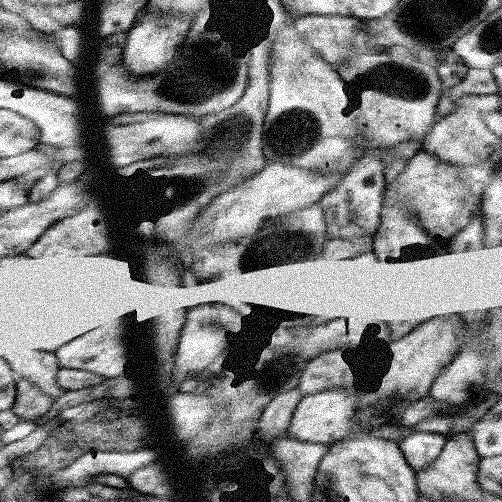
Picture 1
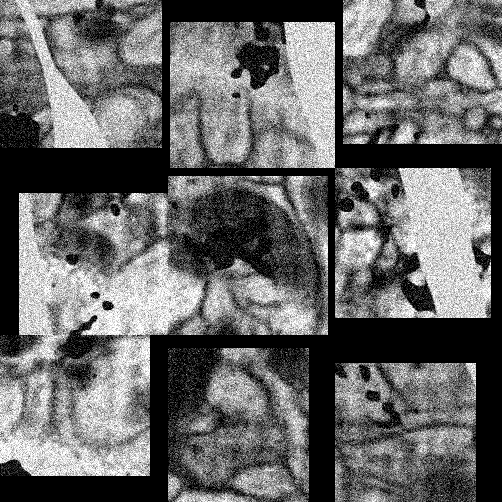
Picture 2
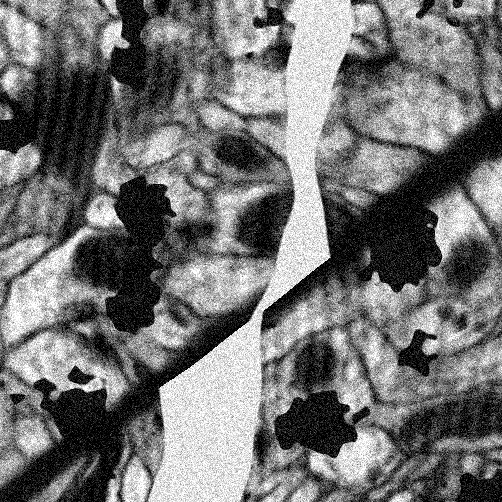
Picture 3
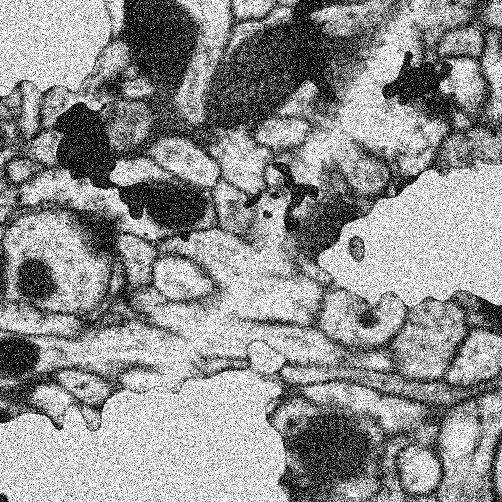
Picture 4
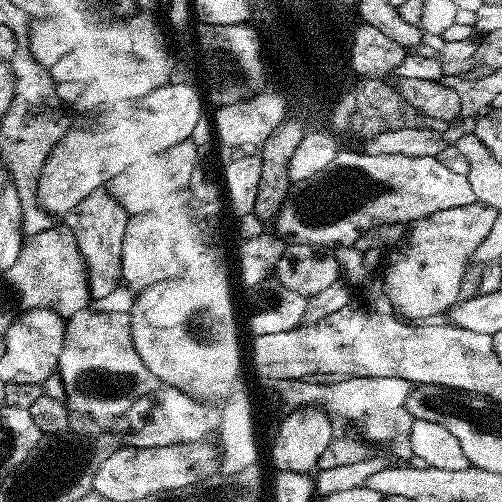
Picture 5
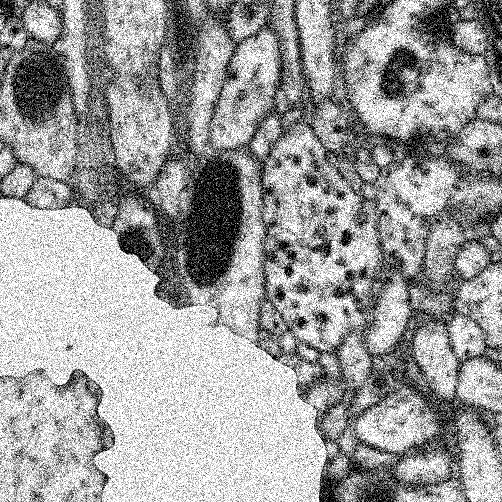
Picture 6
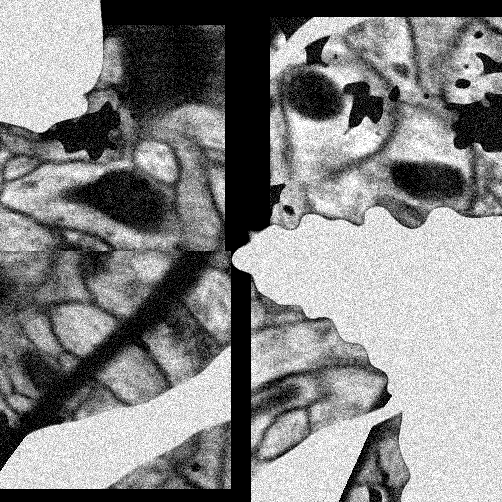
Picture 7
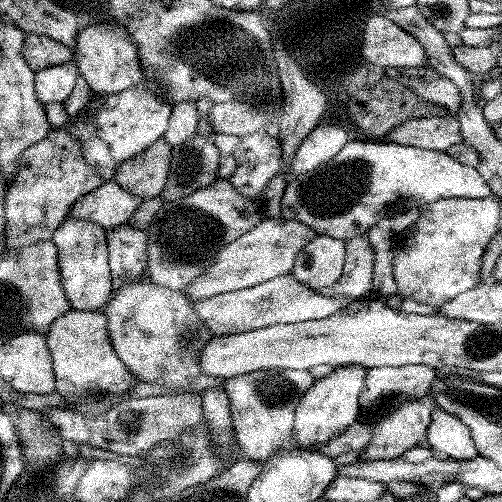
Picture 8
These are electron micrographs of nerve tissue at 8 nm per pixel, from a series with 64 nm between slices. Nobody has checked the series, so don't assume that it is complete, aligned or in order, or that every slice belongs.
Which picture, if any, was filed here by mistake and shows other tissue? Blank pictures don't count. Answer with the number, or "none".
6

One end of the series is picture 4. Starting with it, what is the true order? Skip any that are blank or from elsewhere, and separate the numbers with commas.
4, 2, 8, 3, 5, 7, 1

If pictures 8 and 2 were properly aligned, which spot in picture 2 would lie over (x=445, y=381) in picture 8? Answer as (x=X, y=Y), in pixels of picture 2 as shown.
(x=464, y=11)

